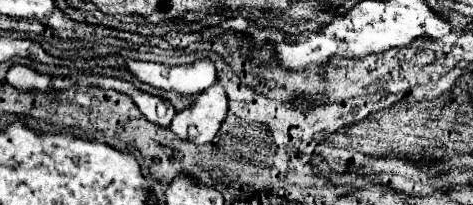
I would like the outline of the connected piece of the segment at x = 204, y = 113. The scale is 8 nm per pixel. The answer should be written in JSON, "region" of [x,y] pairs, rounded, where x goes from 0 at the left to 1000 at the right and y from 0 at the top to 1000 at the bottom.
{"region":[[[455,395],[446,434],[416,463],[416,483],[370,561],[362,600],[362,639],[374,668],[400,678],[416,707],[450,688],[459,659],[467,600],[476,590],[484,541],[484,483],[467,415],[467,395]]]}

